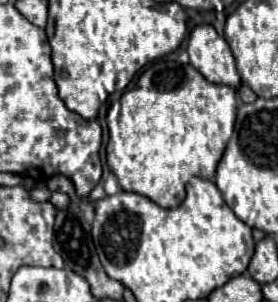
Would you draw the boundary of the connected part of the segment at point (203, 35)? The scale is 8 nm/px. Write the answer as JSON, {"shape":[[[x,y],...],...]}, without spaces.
{"shape":[[[200,24],[188,38],[190,64],[210,82],[238,88],[240,74],[228,42],[210,24]]]}

